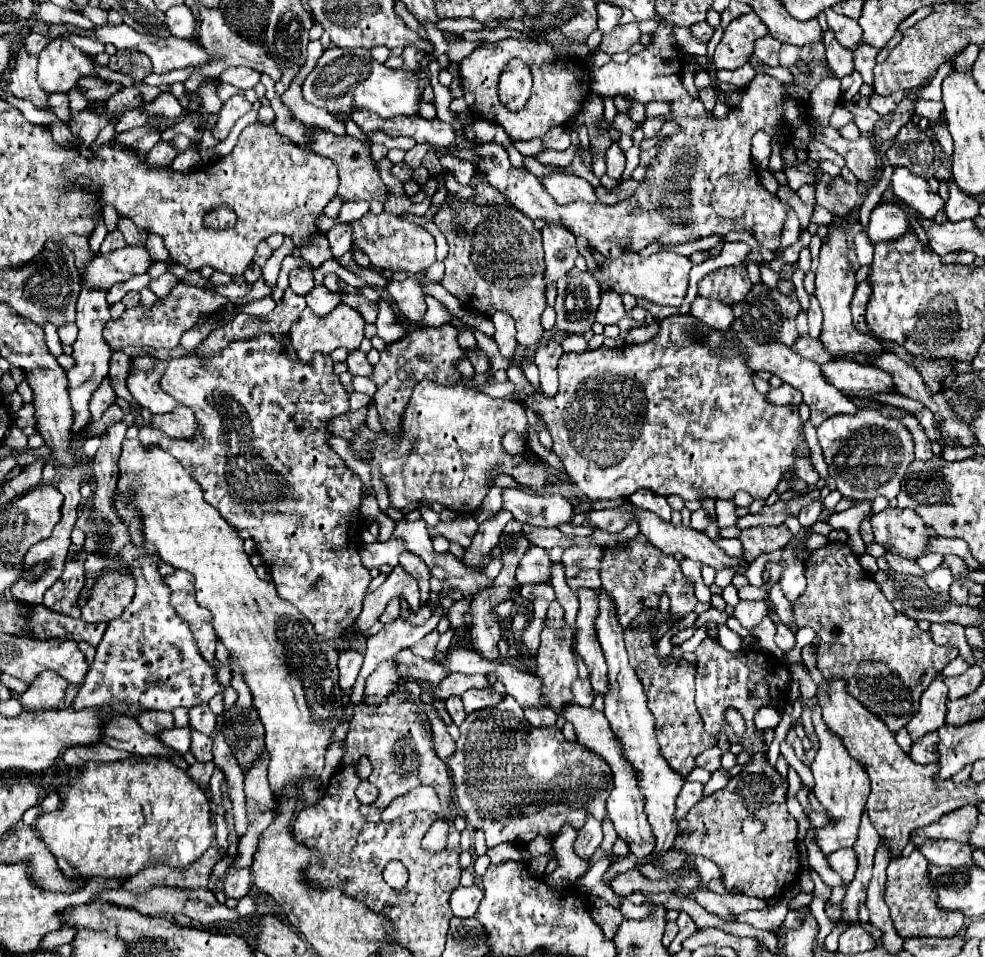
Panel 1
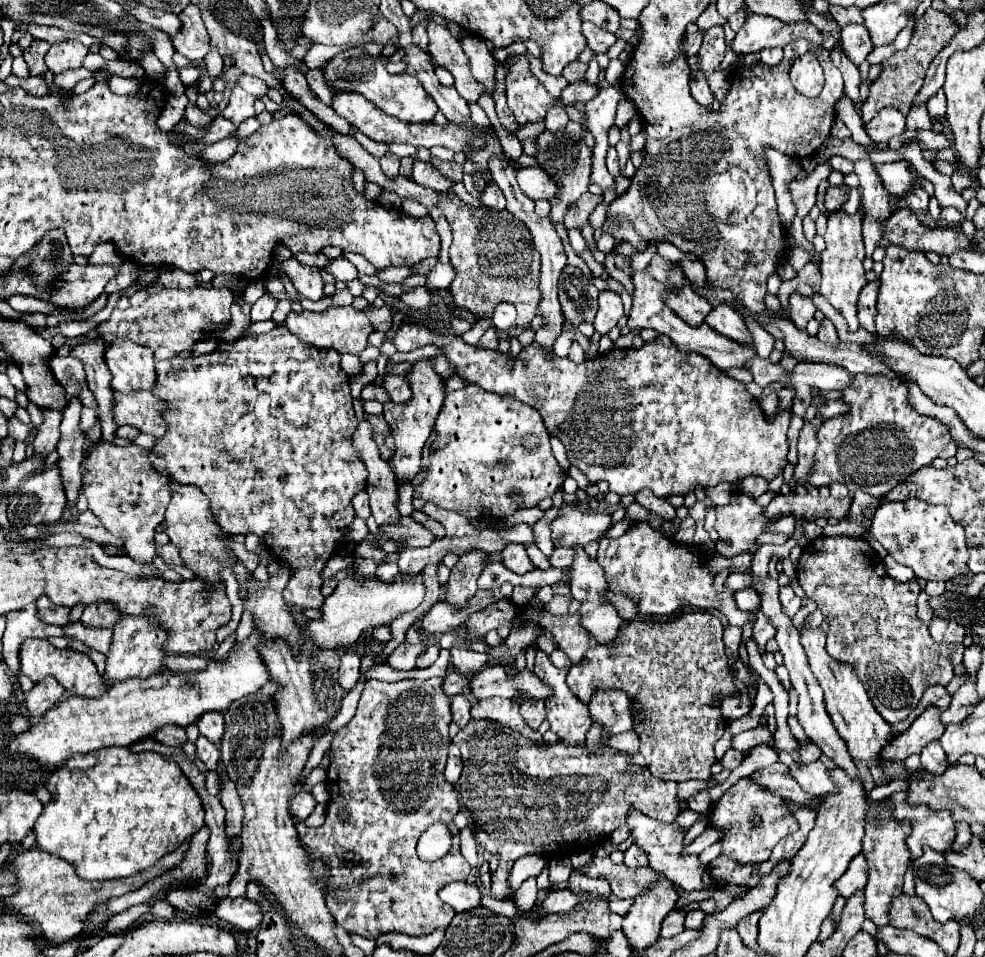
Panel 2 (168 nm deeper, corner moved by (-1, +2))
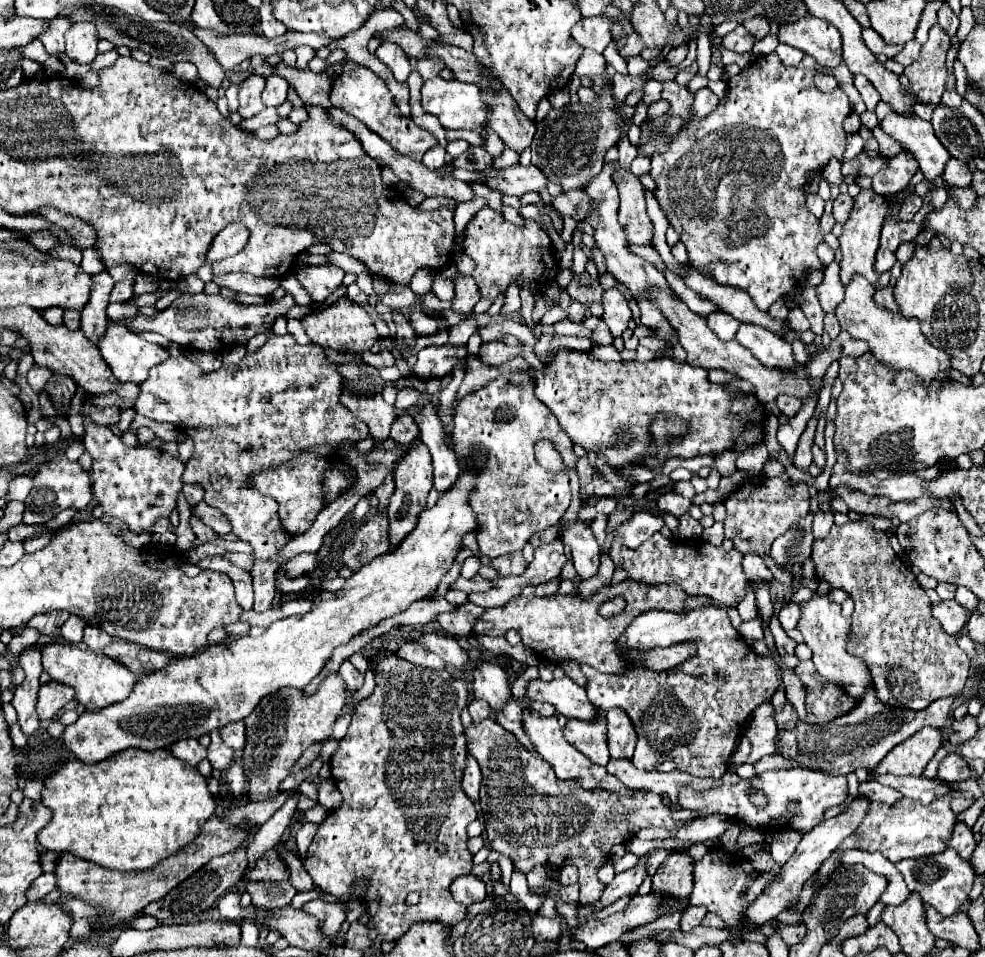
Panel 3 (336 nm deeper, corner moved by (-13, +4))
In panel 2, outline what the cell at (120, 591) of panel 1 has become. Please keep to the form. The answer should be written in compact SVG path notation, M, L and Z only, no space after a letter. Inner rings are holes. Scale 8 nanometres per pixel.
M98 601L84 609L80 621L84 621L90 627L112 627L118 615L120 615L118 605L114 605L112 601Z

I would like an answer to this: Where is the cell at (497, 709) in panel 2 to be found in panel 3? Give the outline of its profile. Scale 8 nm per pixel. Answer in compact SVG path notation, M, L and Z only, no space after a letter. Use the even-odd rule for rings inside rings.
M524 709L524 727L528 731L528 737L532 739L532 743L536 743L536 751L542 755L542 759L546 763L552 765L554 773L558 779L568 781L574 779L582 785L582 789L586 791L594 791L594 789L604 789L608 793L616 793L620 791L620 781L616 777L612 777L606 767L596 767L590 759L586 759L584 753L576 751L576 747L572 747L566 739L564 739L564 729L558 725L558 719L552 717L542 717L542 715L528 715L528 709Z

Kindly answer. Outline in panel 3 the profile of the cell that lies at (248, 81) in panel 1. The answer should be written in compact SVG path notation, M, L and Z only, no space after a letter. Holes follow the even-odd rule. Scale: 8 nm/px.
M278 75L268 77L266 89L262 93L264 105L266 107L278 107L278 105L282 105L286 101L286 97L288 97L288 89L290 89L290 85L288 85L288 81L284 77L278 77Z

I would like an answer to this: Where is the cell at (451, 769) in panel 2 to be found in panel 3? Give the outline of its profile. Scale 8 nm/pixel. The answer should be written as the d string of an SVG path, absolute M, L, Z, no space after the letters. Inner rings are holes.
M468 757L466 771L464 771L464 777L462 777L462 789L464 789L464 793L466 793L472 801L478 801L480 781L482 781L480 765L476 763L476 759L474 759L474 757Z

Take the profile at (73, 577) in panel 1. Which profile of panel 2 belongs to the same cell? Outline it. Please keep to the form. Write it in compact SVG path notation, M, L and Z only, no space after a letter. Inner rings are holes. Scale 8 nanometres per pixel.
M40 597L40 599L36 601L36 607L38 607L38 617L40 617L40 621L52 623L52 625L60 625L60 627L68 623L68 617L70 617L70 609L68 609L68 607L54 605L48 597Z

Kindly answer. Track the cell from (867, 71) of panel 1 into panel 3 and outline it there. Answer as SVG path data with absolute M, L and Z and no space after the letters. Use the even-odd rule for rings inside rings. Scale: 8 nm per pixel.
M916 39L908 41L908 43L904 45L904 49L894 57L894 61L900 63L900 65L904 65L904 67L912 65L912 63L918 59L918 55L920 55L920 47L922 47L922 45L920 45Z

